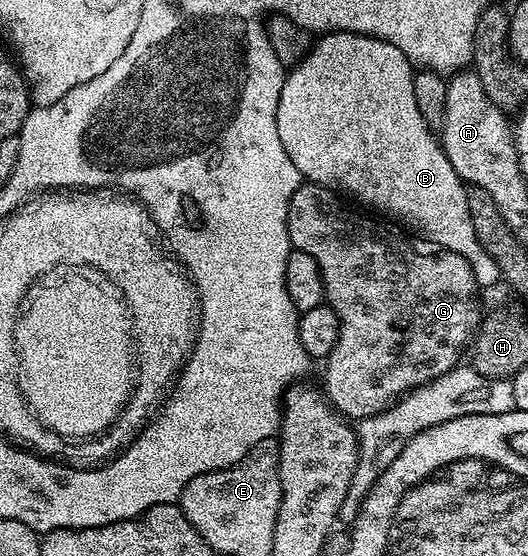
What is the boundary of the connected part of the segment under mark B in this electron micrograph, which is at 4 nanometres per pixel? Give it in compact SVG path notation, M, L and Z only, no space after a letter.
M330 31L322 34L314 42L313 48L302 57L300 63L285 76L283 93L279 93L279 109L277 110L279 141L283 141L283 149L287 153L287 157L291 157L295 169L299 169L302 180L318 183L321 187L327 187L342 196L354 195L359 202L366 203L367 206L374 207L375 210L382 211L385 215L390 215L394 219L394 221L392 220L394 224L402 223L402 225L397 225L404 228L406 232L424 239L426 243L433 243L436 247L447 249L451 253L459 253L459 257L463 257L473 266L478 284L485 285L485 283L492 281L493 275L495 279L498 274L497 266L495 261L491 261L487 249L483 249L483 245L479 245L479 237L475 237L475 225L471 225L471 209L467 209L465 180L459 177L459 173L455 173L451 161L447 161L447 153L441 148L440 138L435 134L434 128L433 131L429 128L432 127L430 120L423 117L423 113L419 111L419 105L415 103L414 74L414 64L409 62L409 58L402 51L395 49L395 45L391 45L387 41L377 39L373 35L360 35L346 31Z

